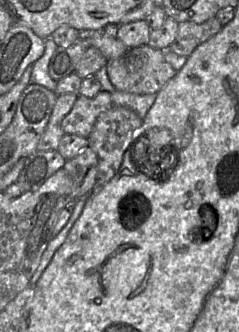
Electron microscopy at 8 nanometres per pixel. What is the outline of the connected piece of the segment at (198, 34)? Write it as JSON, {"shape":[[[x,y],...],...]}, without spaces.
{"shape":[[[216,17],[201,24],[179,23],[176,39],[168,49],[177,55],[188,57],[199,45],[215,36],[222,27]]]}

